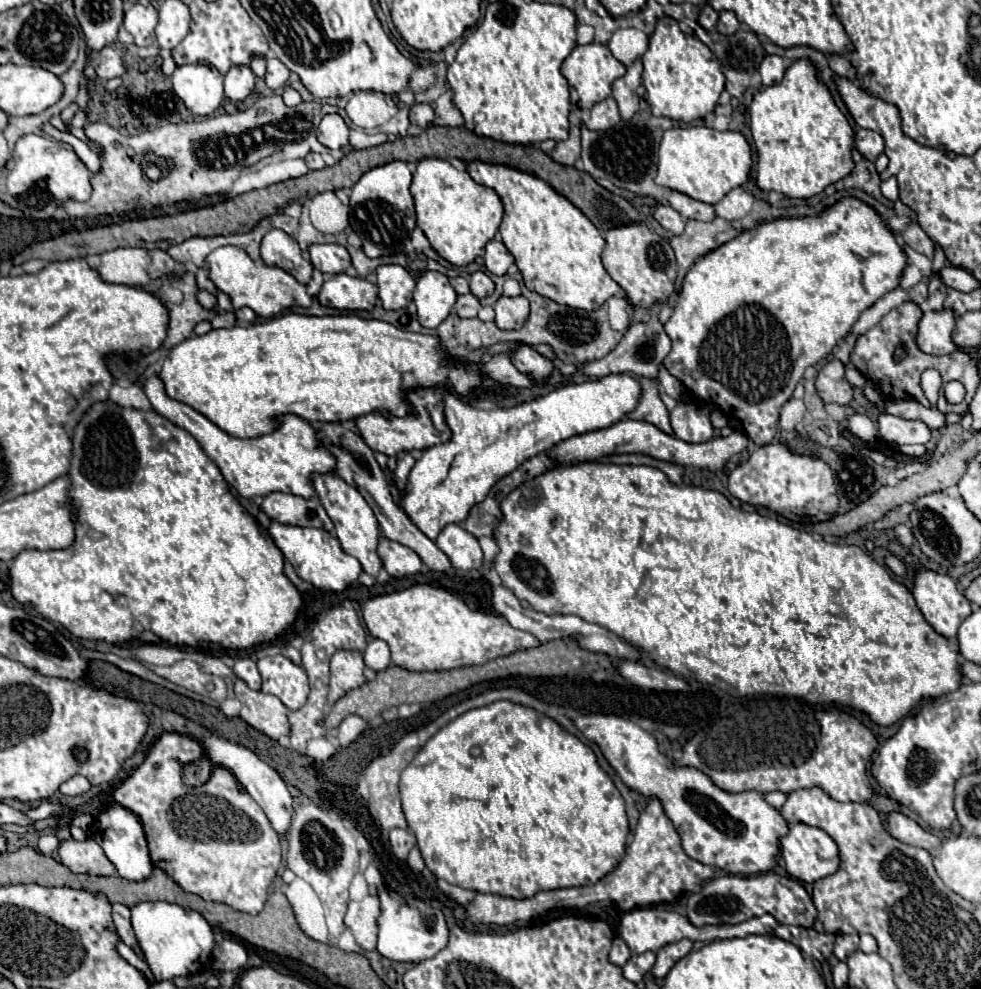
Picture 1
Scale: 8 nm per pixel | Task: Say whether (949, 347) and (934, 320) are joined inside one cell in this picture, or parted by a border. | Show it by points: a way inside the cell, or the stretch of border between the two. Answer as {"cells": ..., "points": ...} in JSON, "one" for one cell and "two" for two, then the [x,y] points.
{"cells":"one","points":[[942,326]]}

